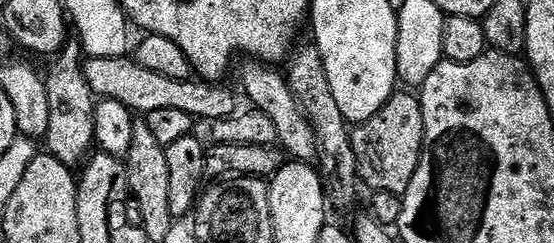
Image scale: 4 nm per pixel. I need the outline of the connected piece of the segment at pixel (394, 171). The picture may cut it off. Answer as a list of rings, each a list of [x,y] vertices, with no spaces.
[[[395,91],[372,119],[353,126],[350,142],[356,155],[358,175],[361,184],[367,185],[370,191],[404,194],[408,183],[412,183],[412,175],[416,175],[424,143],[424,111],[421,100],[410,93],[413,92]]]

